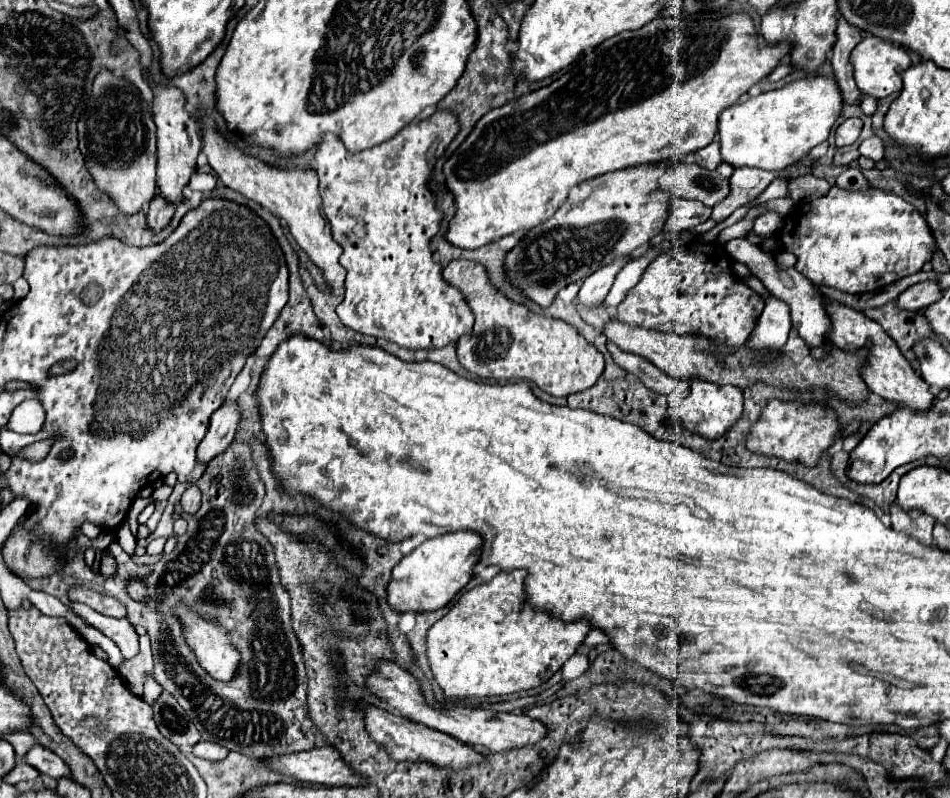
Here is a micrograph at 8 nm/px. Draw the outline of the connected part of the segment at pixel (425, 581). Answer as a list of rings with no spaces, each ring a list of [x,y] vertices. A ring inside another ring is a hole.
[[[450,533],[434,539],[426,539],[412,553],[404,555],[394,567],[388,601],[398,613],[426,613],[448,605],[454,595],[470,581],[472,569],[480,559],[480,537],[476,533]]]

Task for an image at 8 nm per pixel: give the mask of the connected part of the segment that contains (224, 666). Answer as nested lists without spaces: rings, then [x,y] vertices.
[[[184,605],[176,607],[176,615],[182,621],[184,637],[196,653],[200,665],[220,681],[230,681],[240,663],[238,651],[230,643],[230,635],[200,615],[188,611]]]

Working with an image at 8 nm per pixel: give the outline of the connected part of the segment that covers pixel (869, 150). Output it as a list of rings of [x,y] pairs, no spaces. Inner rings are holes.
[[[877,136],[864,140],[858,150],[862,156],[869,157],[875,162],[880,161],[885,153],[885,142]]]

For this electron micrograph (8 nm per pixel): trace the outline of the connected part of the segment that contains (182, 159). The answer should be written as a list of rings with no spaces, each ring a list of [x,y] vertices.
[[[152,87],[154,91],[154,121],[158,127],[158,191],[166,201],[178,205],[184,201],[184,187],[196,173],[196,157],[202,149],[198,125],[184,107],[184,95],[174,87]]]

